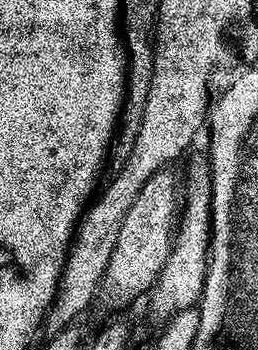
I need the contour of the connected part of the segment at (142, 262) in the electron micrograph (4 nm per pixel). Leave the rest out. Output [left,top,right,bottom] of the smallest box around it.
[100,170,180,308]

